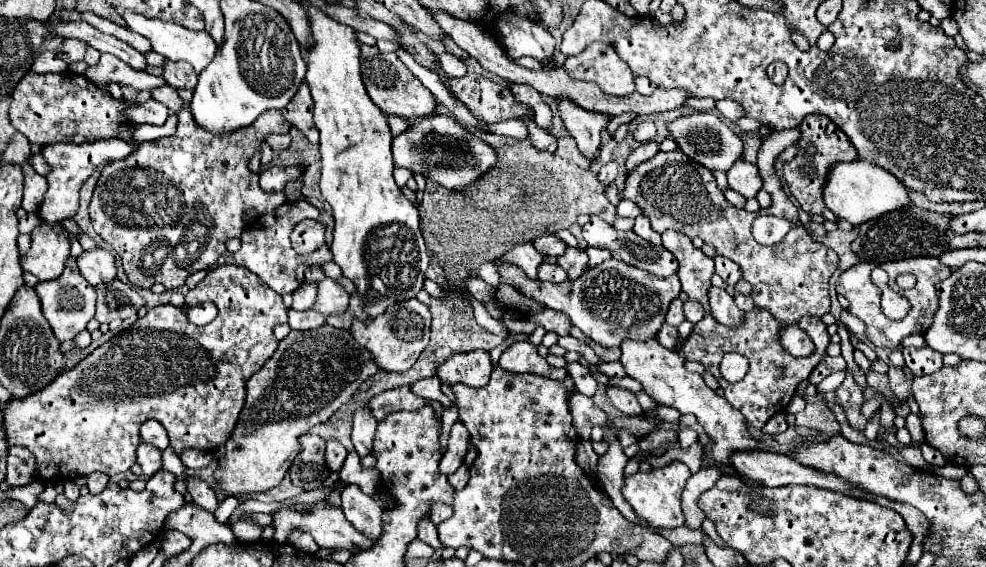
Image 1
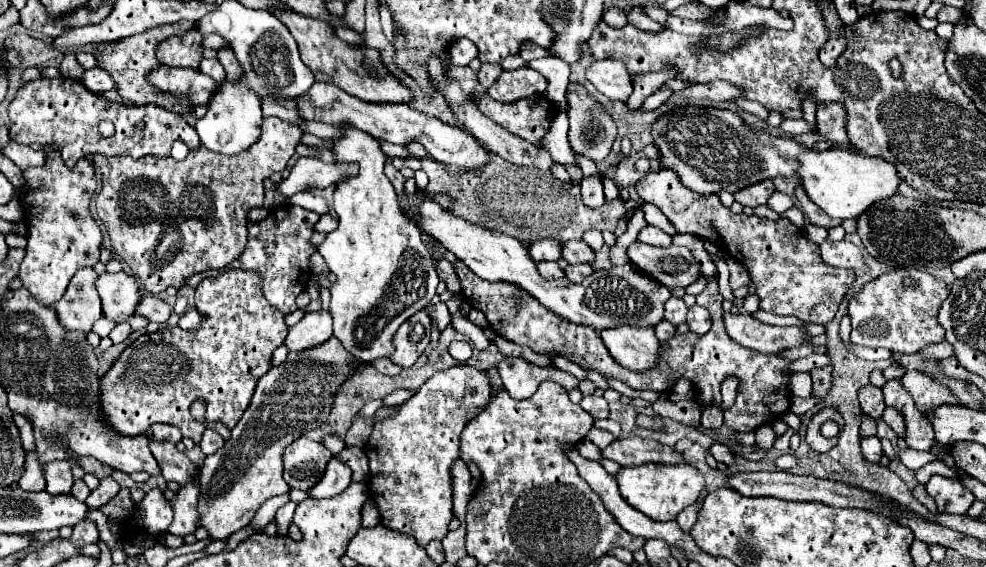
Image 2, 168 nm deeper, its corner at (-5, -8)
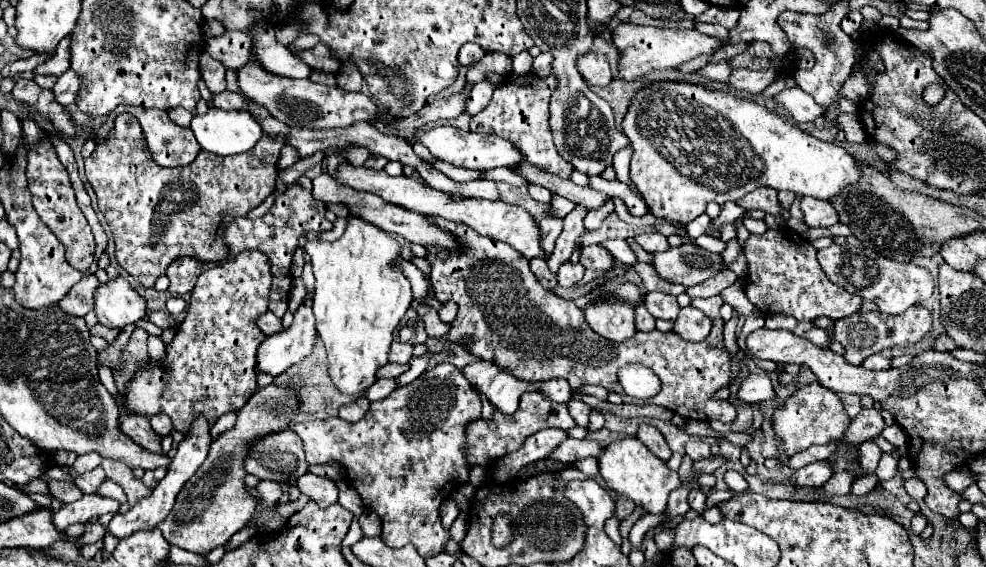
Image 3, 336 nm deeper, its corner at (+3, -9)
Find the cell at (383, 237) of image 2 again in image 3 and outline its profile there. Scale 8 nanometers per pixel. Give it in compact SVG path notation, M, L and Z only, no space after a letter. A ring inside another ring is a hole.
M350 214L346 232L340 240L306 242L304 250L310 254L310 262L316 276L316 294L312 298L312 310L316 316L316 332L326 348L328 374L332 378L332 384L344 394L362 394L378 380L376 370L388 362L392 332L402 320L404 312L410 308L412 288L402 270L396 266L396 260L400 258L400 246L384 230Z

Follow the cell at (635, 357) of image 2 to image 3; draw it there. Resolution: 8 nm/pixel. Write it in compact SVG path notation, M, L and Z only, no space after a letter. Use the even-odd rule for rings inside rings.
M596 298L596 302L588 302L584 308L584 316L590 324L590 328L612 340L628 340L628 336L634 336L634 308L622 300L616 298Z

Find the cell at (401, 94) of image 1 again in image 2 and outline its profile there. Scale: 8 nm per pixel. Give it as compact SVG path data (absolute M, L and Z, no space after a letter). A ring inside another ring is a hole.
M276 9L270 13L274 13L280 21L286 23L286 27L290 29L292 37L298 43L300 59L312 69L316 81L334 83L334 85L342 87L346 93L350 93L362 101L368 101L368 103L412 103L414 101L414 93L406 85L402 85L384 67L378 49L350 45L350 43L342 41L328 23L320 23L318 19L314 21L314 19L302 17L290 9L284 9L284 11Z

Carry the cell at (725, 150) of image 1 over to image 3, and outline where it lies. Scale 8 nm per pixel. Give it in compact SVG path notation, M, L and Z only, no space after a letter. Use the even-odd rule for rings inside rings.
M658 80L644 86L630 100L628 112L622 120L622 132L634 150L630 168L632 184L644 196L654 216L682 224L690 224L696 216L704 214L708 202L738 202L744 194L754 192L760 186L830 200L844 186L860 180L858 162L842 146L834 146L806 134L790 120L784 120L778 112L770 112L754 100L698 84Z

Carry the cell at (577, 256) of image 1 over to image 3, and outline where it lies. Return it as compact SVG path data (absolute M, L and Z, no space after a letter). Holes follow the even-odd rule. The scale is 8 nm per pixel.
M564 262L556 272L558 286L562 286L562 288L570 288L570 286L578 284L582 280L582 276L584 276L584 266L572 264L572 262Z

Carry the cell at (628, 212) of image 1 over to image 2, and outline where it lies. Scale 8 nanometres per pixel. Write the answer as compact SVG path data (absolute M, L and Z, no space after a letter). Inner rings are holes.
M642 203L640 209L644 211L644 217L646 217L646 221L648 221L650 225L656 225L656 227L664 229L668 235L676 235L676 229L668 223L668 219L664 217L664 213L662 213L656 205L652 205L652 203Z

